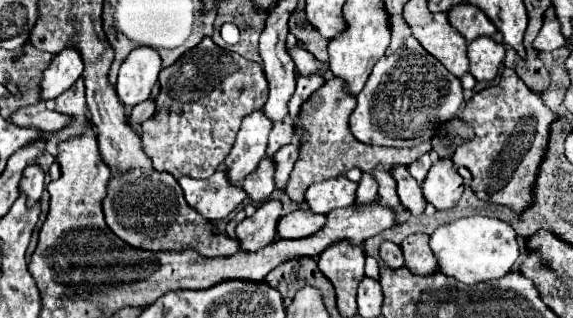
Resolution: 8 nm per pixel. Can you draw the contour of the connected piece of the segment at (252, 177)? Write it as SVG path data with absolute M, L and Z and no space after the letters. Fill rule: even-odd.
M264 157L258 165L258 169L254 169L254 173L250 173L242 187L248 193L248 197L252 201L266 201L270 197L270 193L274 191L274 169L276 163L272 161L272 157Z

